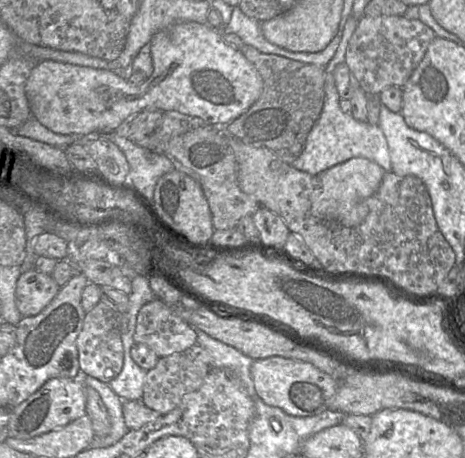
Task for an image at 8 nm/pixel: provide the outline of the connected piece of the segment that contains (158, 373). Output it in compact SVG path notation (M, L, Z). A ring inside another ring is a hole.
M185 352L160 357L155 367L146 373L141 401L161 415L167 414L180 404L185 395L200 388L209 371L209 365L191 360Z

